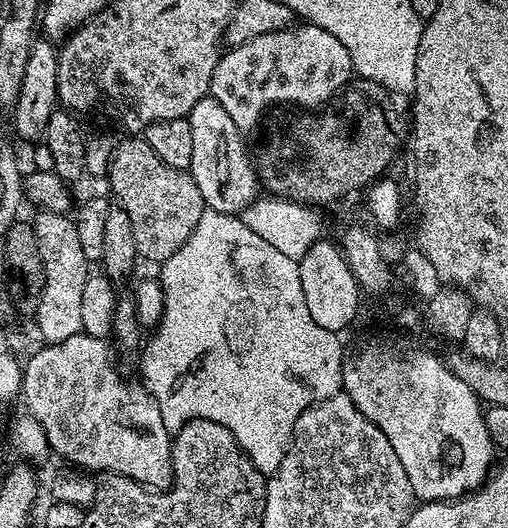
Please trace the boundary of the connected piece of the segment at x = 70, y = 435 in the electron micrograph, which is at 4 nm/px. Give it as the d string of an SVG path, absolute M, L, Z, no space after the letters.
M82 332L62 342L42 345L42 350L35 351L29 363L26 361L23 366L21 394L30 406L26 407L45 427L50 451L66 458L69 461L66 463L89 472L105 470L101 472L121 474L154 492L167 490L173 484L171 431L163 424L163 416L159 416L159 404L155 404L147 387L140 381L128 382L121 378L113 363L114 351L106 342L93 334Z

